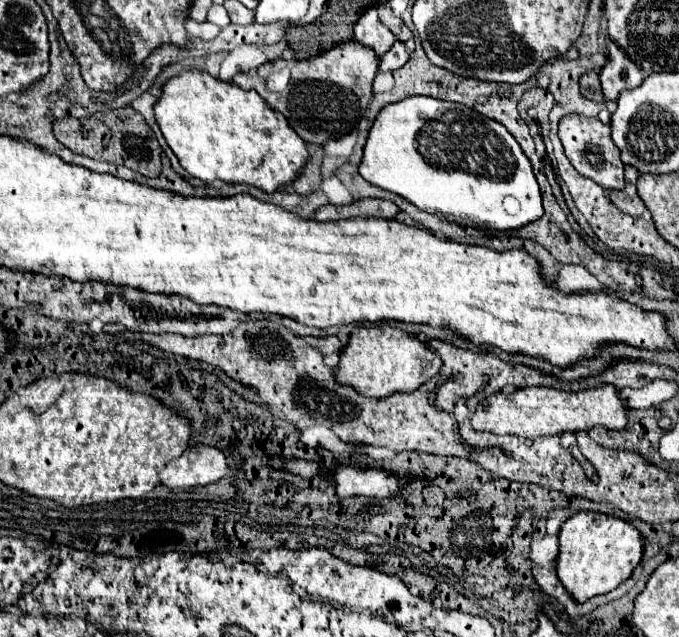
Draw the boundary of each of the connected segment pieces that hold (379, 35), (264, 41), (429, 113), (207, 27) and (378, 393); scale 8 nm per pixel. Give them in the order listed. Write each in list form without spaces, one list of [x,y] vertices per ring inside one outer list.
[[[374,7],[366,9],[360,15],[360,19],[356,21],[354,39],[360,41],[362,45],[372,47],[378,57],[382,57],[392,47],[392,43],[396,41],[392,31],[378,19],[378,13],[376,13]]]
[[[250,23],[248,27],[242,25],[242,43],[254,45],[272,45],[284,39],[284,25],[282,23]]]
[[[416,95],[384,107],[368,133],[358,171],[368,183],[392,191],[418,209],[446,217],[462,227],[508,231],[536,221],[544,213],[538,181],[518,141],[504,125],[452,101]]]
[[[186,19],[184,21],[184,29],[188,31],[188,37],[200,37],[200,39],[204,39],[204,41],[210,41],[210,39],[214,39],[216,35],[218,35],[218,27],[216,25],[212,25],[212,23],[196,23],[194,19]]]
[[[354,327],[350,343],[340,355],[336,369],[336,381],[342,385],[352,385],[366,397],[386,397],[392,393],[410,393],[442,369],[442,359],[428,349],[424,341],[414,335],[402,333],[394,327]]]

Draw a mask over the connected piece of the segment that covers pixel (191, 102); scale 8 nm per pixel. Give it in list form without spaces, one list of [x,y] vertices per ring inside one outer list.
[[[186,69],[180,75],[164,81],[162,95],[154,103],[154,117],[180,165],[192,177],[198,177],[204,183],[220,179],[228,183],[246,183],[272,193],[282,185],[292,183],[308,159],[304,141],[296,135],[296,131],[292,131],[284,115],[274,111],[254,89],[244,91],[230,81],[212,77],[208,71],[202,69]]]

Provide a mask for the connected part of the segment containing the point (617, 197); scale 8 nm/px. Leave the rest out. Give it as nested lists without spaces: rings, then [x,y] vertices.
[[[624,167],[624,179],[626,179],[626,187],[624,191],[610,191],[610,201],[626,215],[632,217],[640,217],[646,209],[644,201],[636,195],[636,179],[638,179],[638,169],[634,167]]]

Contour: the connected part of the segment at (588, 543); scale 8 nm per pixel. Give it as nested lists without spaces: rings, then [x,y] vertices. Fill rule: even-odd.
[[[580,511],[560,527],[560,553],[556,559],[558,577],[576,601],[586,601],[630,579],[642,553],[644,539],[632,523],[604,513]]]

